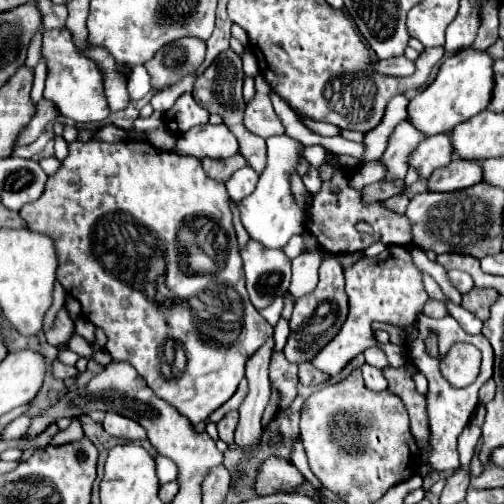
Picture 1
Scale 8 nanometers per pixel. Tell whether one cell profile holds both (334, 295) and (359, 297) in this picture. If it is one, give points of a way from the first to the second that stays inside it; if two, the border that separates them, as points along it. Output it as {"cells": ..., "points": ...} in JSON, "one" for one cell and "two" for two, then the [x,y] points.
{"cells":"two","points":[[309,362],[330,340],[336,337],[349,314],[349,296],[345,289],[345,269]]}

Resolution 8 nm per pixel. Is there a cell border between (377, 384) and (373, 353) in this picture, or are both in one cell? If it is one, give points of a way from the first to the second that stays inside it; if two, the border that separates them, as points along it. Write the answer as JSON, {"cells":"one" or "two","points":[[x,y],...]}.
{"cells":"two","points":[[366,363],[368,363],[370,366],[375,366],[376,368],[379,368],[383,371]]}

